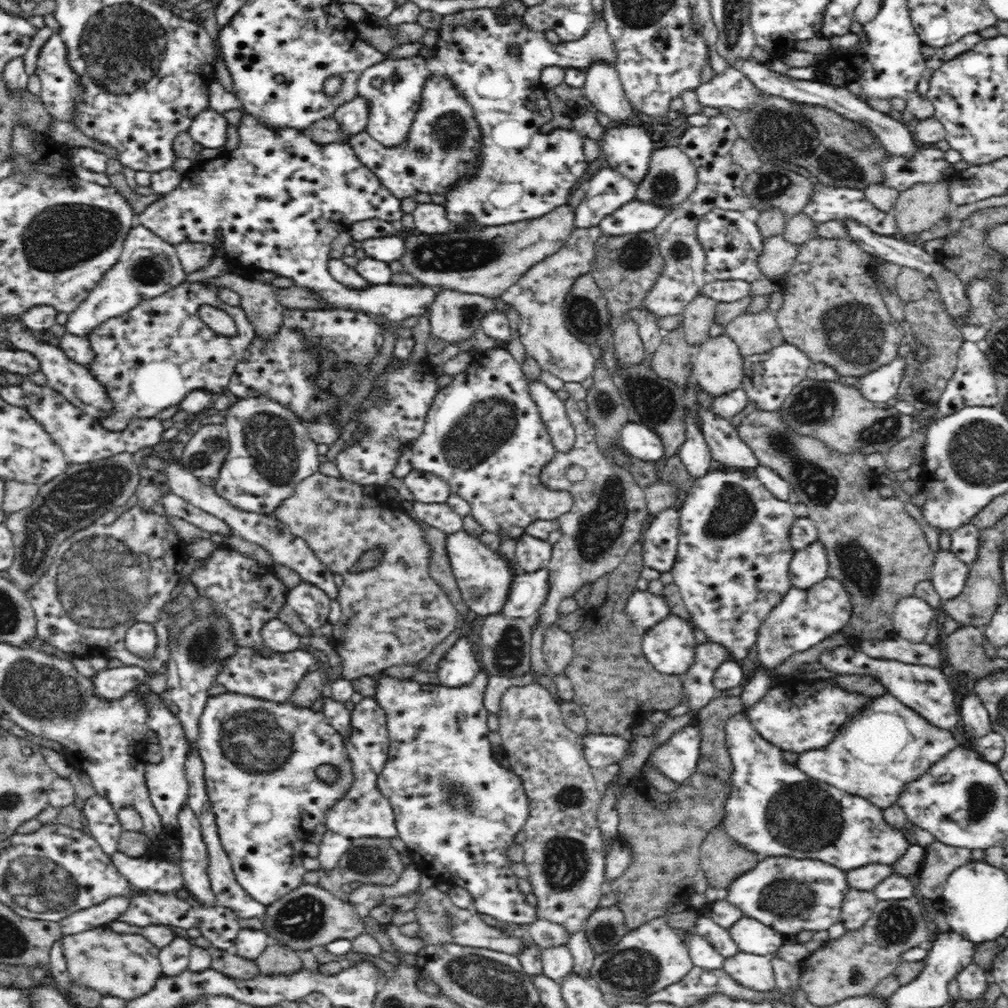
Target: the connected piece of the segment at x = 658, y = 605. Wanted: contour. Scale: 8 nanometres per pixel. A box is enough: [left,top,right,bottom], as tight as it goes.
[625,591,669,630]

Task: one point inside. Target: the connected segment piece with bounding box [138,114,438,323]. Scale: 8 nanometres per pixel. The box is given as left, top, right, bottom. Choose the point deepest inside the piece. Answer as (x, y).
(280, 199)

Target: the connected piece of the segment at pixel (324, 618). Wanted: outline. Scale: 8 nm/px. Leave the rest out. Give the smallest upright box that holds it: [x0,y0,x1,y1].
[287,582,331,629]

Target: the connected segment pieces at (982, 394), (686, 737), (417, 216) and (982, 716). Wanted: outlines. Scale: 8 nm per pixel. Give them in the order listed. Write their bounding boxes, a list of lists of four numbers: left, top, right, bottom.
[[936,341,998,415],[650,725,703,785],[411,203,452,235],[960,695,992,737]]

